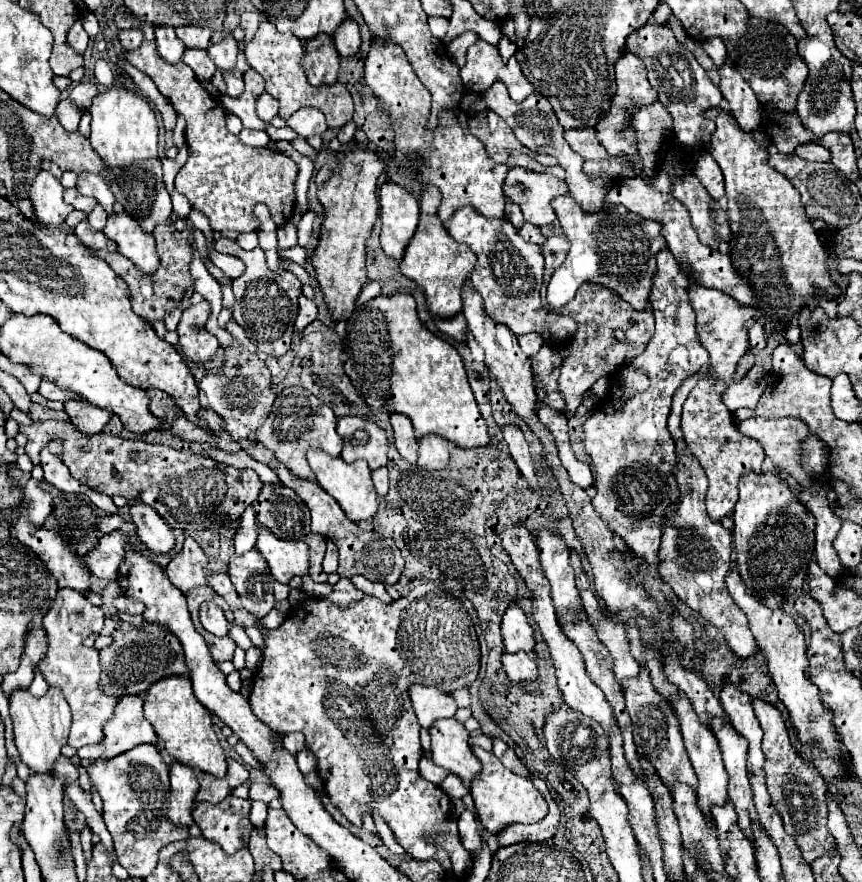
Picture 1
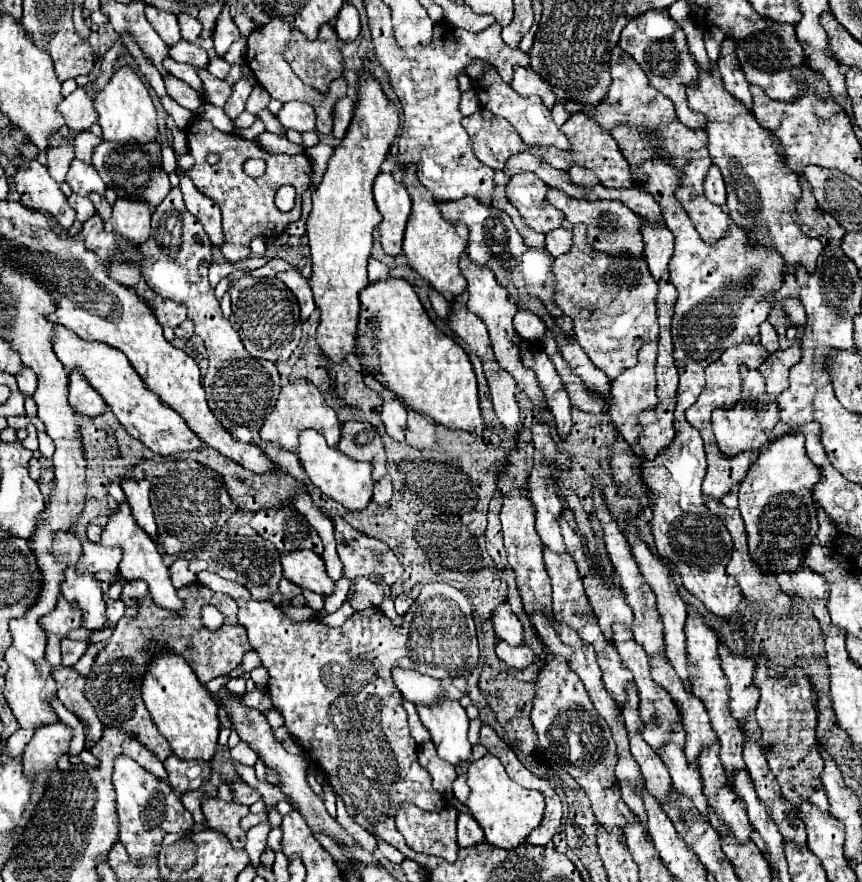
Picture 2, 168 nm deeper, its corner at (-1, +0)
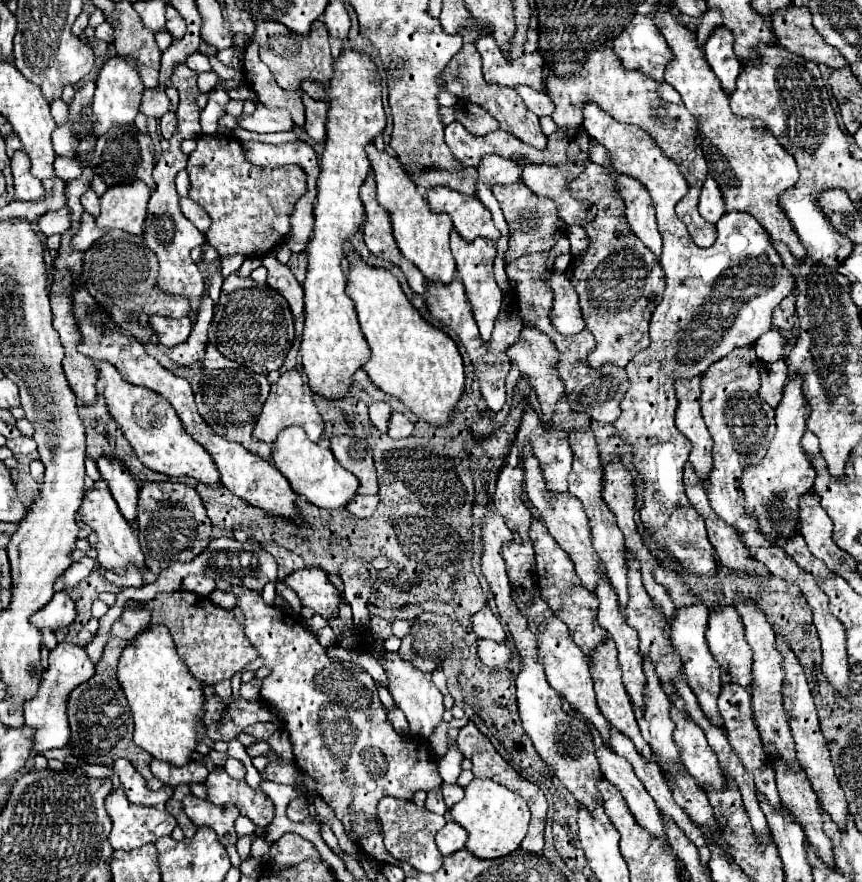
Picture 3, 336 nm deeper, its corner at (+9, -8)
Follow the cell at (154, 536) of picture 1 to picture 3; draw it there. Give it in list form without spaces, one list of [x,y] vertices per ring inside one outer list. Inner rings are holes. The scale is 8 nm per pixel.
[[[99,457],[97,467],[101,477],[107,481],[113,499],[119,505],[119,511],[129,523],[135,523],[137,517],[137,497],[139,497],[139,487],[133,479],[133,475],[125,469],[123,461],[115,457]]]

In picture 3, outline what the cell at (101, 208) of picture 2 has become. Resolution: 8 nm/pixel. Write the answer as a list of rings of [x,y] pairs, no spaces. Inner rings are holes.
[[[87,191],[83,197],[81,197],[81,203],[83,203],[83,207],[85,207],[85,211],[87,213],[91,213],[93,217],[95,215],[99,215],[99,197],[97,197],[97,193],[95,191]]]

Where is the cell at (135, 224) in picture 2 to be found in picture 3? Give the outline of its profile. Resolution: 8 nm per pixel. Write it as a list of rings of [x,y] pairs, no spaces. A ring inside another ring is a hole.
[[[139,179],[113,185],[101,195],[101,213],[95,219],[101,229],[121,229],[133,235],[143,233],[151,191]]]

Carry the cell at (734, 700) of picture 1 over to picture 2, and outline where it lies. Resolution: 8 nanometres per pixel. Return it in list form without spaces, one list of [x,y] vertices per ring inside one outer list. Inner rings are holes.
[[[719,647],[719,657],[723,673],[729,679],[731,717],[743,729],[747,717],[757,709],[759,703],[759,691],[753,687],[753,673],[755,673],[753,663],[739,655],[731,655],[731,651],[727,651],[725,647]]]

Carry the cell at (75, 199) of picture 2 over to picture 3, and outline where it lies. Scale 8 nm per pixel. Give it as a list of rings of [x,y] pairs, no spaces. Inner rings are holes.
[[[63,207],[63,209],[59,209],[59,211],[49,211],[49,213],[45,213],[45,215],[41,215],[39,217],[39,229],[47,235],[47,237],[51,237],[51,235],[63,235],[69,227],[71,227],[71,217],[69,217],[69,209],[67,207]]]

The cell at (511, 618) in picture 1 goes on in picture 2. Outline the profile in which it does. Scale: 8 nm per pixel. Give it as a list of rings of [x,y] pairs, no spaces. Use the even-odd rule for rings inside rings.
[[[503,603],[497,607],[497,611],[493,611],[493,629],[497,639],[517,647],[523,643],[523,627],[521,621],[517,619],[517,615],[511,611],[509,603]]]

